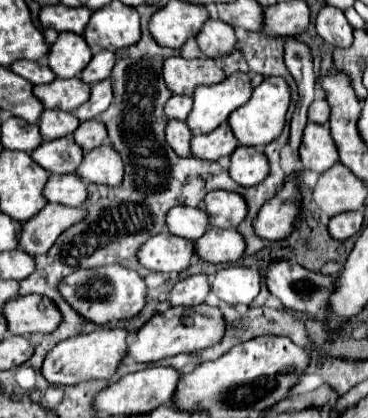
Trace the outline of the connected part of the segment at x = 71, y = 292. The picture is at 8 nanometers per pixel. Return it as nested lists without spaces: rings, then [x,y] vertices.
[[[121,265],[77,269],[59,281],[57,291],[73,307],[75,313],[79,313],[83,319],[95,325],[107,325],[111,321],[135,317],[143,309],[145,295],[147,295],[147,287],[143,279],[133,269]]]

